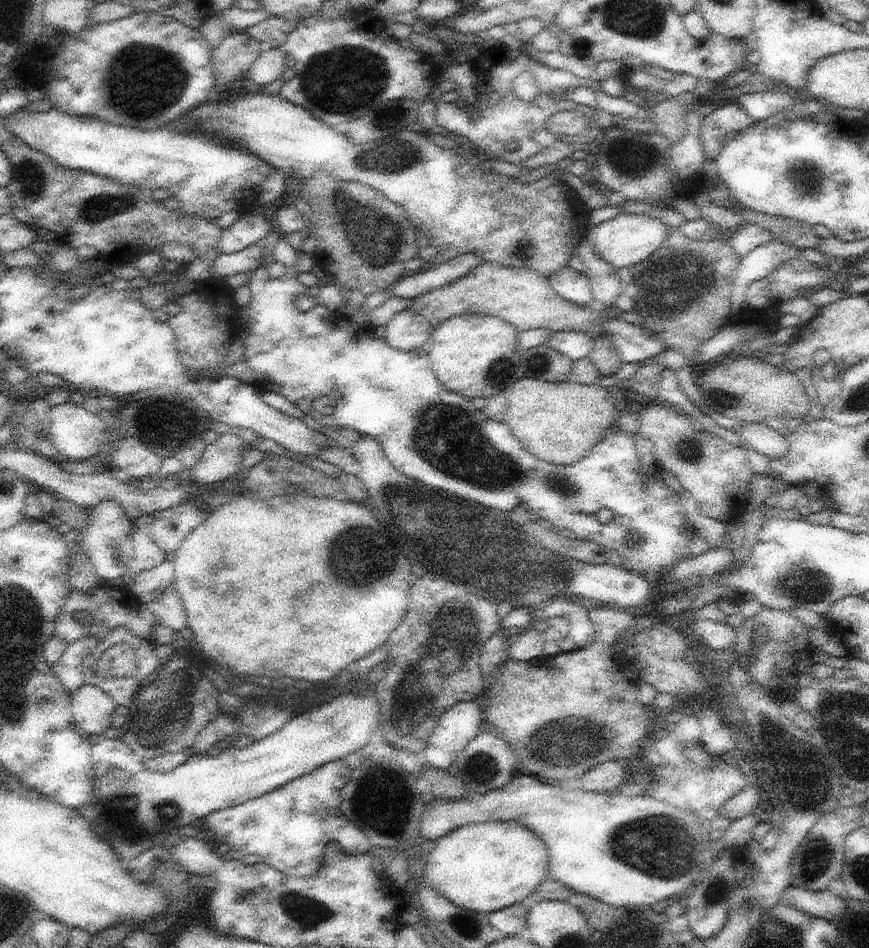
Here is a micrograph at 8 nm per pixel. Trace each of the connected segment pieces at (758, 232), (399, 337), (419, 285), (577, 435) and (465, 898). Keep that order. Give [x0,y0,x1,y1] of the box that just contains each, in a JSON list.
[[724,223,774,259],[384,309,434,352],[390,254,484,300],[505,378,622,465],[422,820,550,915]]

